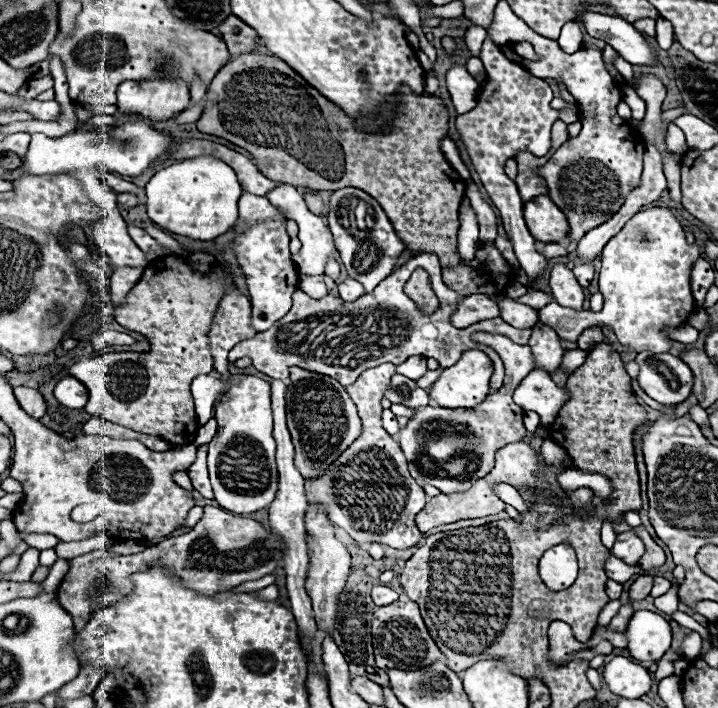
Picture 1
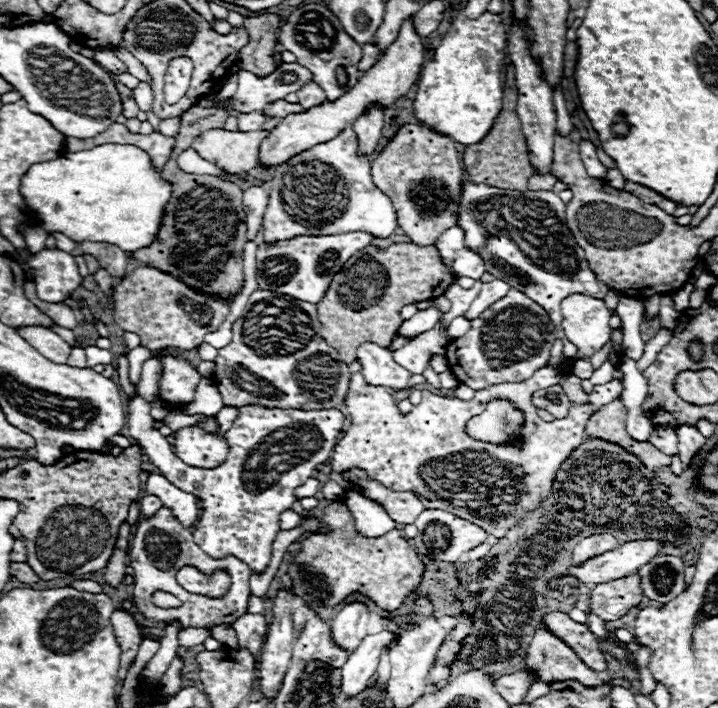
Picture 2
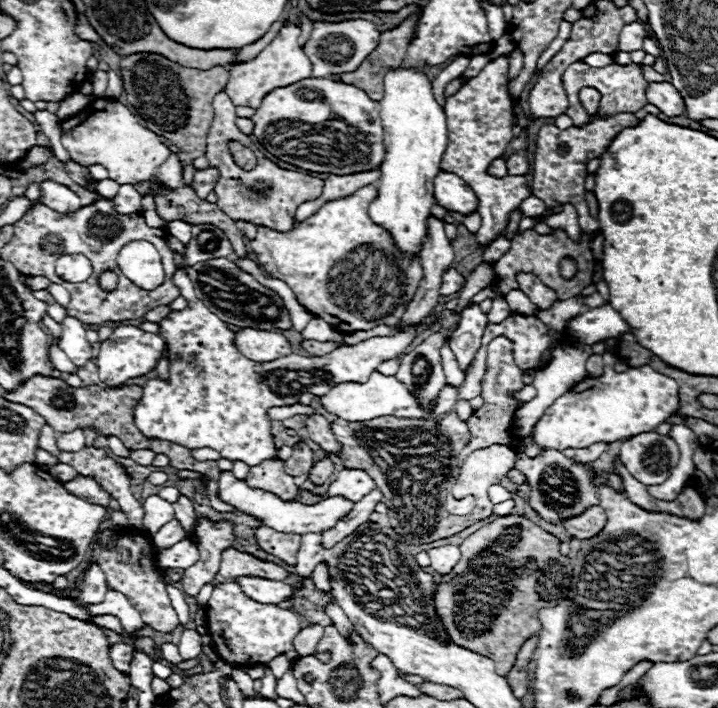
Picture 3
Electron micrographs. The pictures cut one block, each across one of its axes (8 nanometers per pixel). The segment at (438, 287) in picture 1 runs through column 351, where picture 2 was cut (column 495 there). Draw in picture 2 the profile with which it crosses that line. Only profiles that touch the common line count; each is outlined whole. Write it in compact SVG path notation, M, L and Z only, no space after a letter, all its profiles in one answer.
M512 288L502 300L494 302L482 312L466 336L454 338L446 344L446 358L454 376L474 388L482 390L502 382L528 380L550 358L554 342L554 324L548 312L530 300L520 290Z

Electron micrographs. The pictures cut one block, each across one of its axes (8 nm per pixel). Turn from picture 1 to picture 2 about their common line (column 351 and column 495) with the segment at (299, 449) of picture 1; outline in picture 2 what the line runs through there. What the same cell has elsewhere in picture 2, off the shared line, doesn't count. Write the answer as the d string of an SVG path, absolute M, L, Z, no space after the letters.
M490 400L486 412L468 420L466 434L490 444L512 444L520 436L524 422L524 412L508 400Z

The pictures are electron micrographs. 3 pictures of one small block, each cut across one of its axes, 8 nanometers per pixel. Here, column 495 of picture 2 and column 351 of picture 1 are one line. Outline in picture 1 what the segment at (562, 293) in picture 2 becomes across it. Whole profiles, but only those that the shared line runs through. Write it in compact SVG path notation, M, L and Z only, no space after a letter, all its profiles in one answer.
M342 188L330 196L326 218L348 274L358 280L366 288L366 292L372 292L392 272L400 254L404 252L404 244L396 236L388 216L366 192L358 188Z

